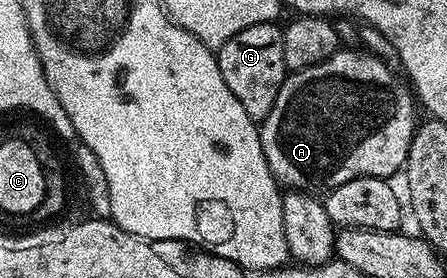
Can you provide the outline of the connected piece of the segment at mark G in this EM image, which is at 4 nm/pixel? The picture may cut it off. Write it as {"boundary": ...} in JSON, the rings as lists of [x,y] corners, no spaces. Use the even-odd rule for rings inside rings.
{"boundary":[[[272,21],[255,23],[255,27],[247,27],[239,31],[239,35],[227,39],[227,43],[223,43],[216,54],[223,83],[231,87],[231,95],[243,103],[243,111],[247,111],[253,121],[264,121],[275,99],[279,97],[279,87],[287,76],[283,59],[282,26]]]}

